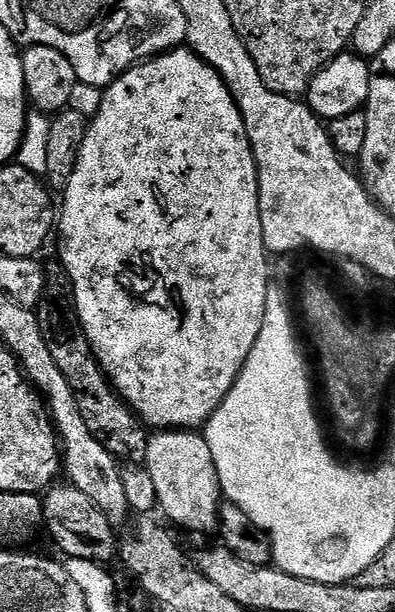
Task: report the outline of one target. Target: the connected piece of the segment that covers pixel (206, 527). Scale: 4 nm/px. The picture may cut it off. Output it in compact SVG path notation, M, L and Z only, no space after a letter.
M156 430L149 435L146 454L142 464L147 468L154 489L157 491L157 505L159 511L164 511L174 523L188 532L217 531L220 523L220 505L222 493L218 470L214 466L214 454L210 454L210 446L206 438L196 430Z

